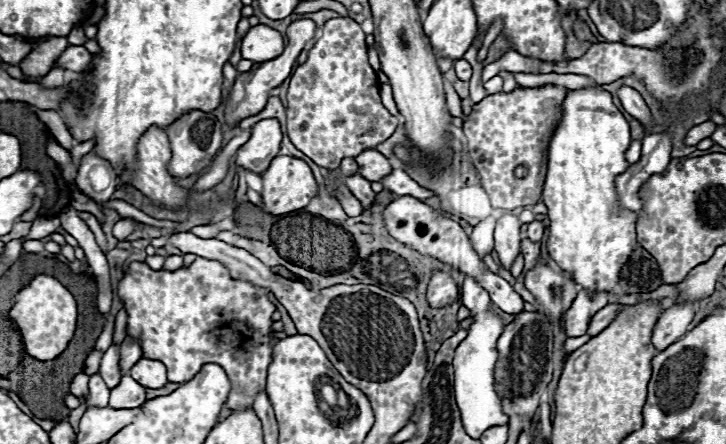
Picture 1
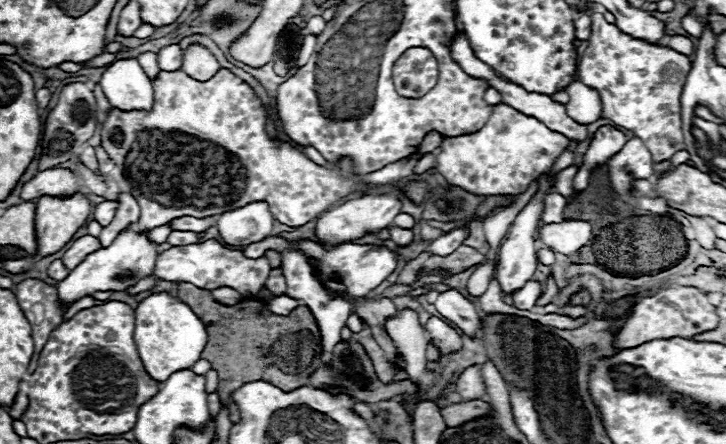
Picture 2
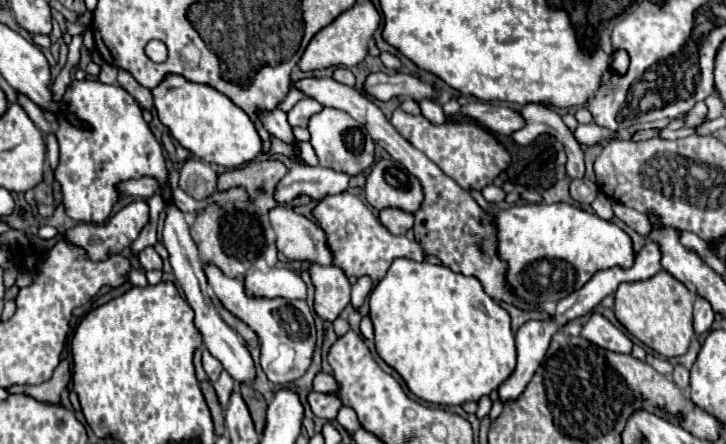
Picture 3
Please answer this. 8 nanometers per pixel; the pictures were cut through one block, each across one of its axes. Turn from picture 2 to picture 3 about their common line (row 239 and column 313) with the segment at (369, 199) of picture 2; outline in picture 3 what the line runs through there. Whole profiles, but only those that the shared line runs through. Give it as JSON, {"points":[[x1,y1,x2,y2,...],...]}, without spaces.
{"points":[[204,266,208,284,212,286,214,296,228,308,234,316,246,322,260,338,260,364,264,374,274,384,288,384,306,374,312,364,316,350,316,324,314,314,310,312,304,300,286,300,286,298,248,298,244,294,244,282,238,278,224,276,216,266]]}

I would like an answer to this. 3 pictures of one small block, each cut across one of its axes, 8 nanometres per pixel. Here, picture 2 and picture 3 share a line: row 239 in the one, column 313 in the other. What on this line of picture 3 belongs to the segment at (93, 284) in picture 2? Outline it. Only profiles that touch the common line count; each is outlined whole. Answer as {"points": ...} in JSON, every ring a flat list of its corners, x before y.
{"points":[[324,108,320,114,314,114,308,122,310,144,320,160,320,166,332,168,336,172,344,172,348,176,358,176,374,164,374,140,360,122,356,122,350,114,336,108]]}

